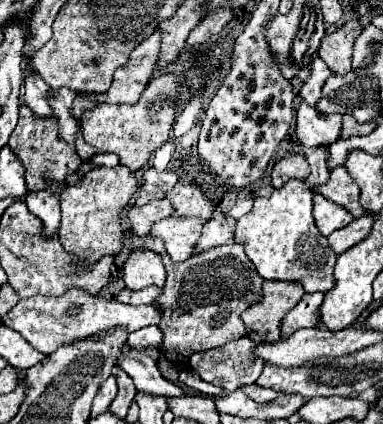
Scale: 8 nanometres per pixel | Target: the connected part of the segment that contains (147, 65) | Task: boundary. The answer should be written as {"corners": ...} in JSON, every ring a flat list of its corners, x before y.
{"corners":[[153,32,147,40,143,40,129,56,127,64,123,68,117,68,113,74,113,84,105,94,93,94,93,96,83,96,77,94,73,102,73,114,77,120,95,104,103,102,125,102,125,104,135,104,147,86,147,80,151,80,153,74,153,64,159,56,159,32]]}

